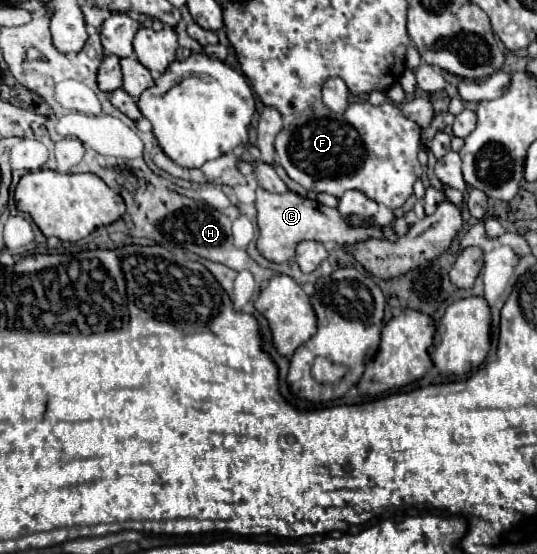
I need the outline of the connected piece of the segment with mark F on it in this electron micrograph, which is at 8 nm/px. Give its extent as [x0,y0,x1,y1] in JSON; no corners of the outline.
[275,102,421,210]

